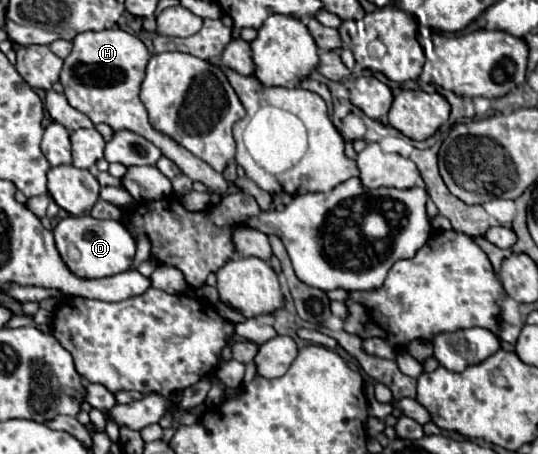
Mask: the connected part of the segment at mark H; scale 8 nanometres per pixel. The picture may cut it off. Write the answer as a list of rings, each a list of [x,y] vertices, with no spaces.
[[[118,26],[110,30],[100,30],[100,32],[90,30],[74,38],[74,48],[64,60],[60,82],[64,84],[64,94],[68,96],[68,102],[76,110],[84,112],[94,124],[108,124],[112,130],[130,130],[144,136],[154,146],[158,146],[162,154],[168,156],[186,176],[190,176],[192,180],[204,182],[210,188],[210,192],[218,192],[218,194],[228,192],[228,182],[222,174],[218,174],[212,166],[208,166],[200,158],[192,156],[176,140],[158,132],[148,122],[146,108],[138,98],[148,60],[150,60],[150,54],[144,42],[136,34],[130,34]]]

